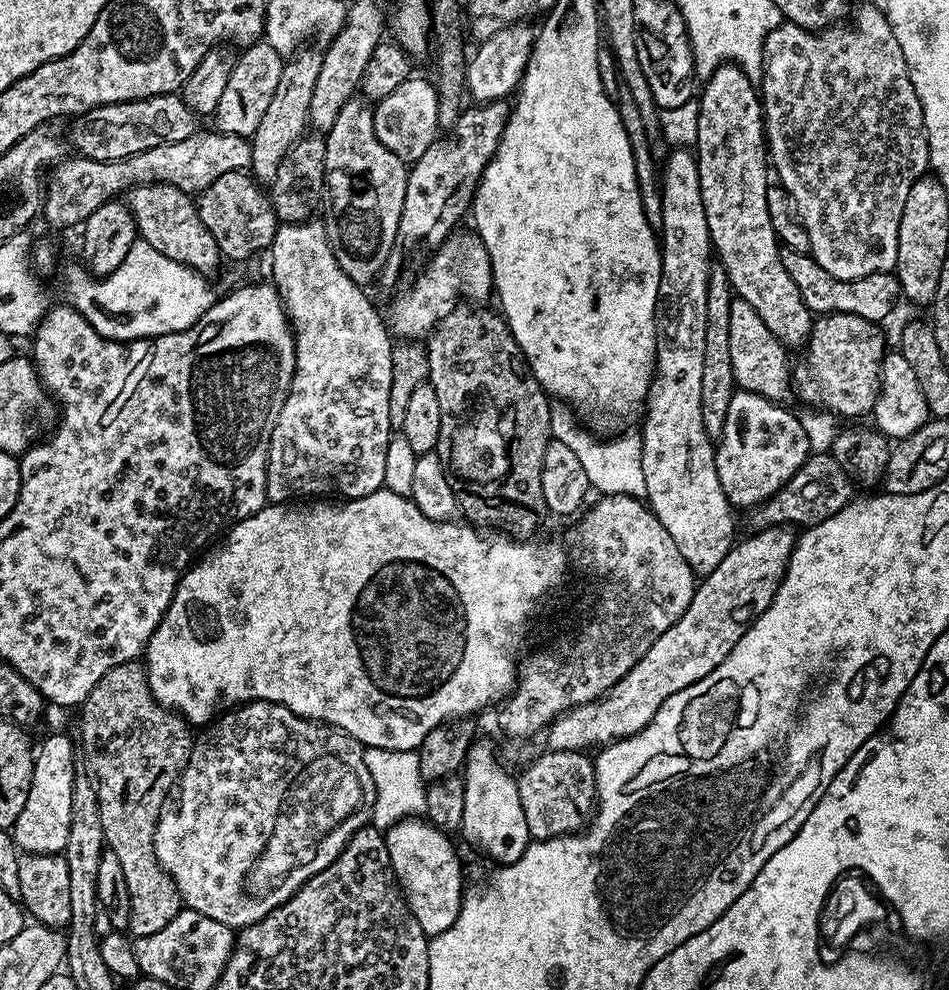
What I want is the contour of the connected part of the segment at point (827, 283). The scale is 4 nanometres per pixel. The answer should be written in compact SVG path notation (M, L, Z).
M781 251L780 257L786 266L786 274L794 278L794 286L802 294L806 306L813 314L841 312L842 314L854 314L861 318L875 322L883 322L892 312L896 299L901 299L899 282L892 272L875 272L869 276L863 276L857 280L843 280L834 278L813 256L807 252Z

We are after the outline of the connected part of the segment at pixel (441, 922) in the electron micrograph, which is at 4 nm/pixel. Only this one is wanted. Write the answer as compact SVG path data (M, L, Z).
M409 818L390 826L384 832L386 850L390 854L392 869L396 875L396 882L400 891L404 893L404 900L408 909L414 914L418 926L422 926L425 936L431 938L450 930L460 913L460 906L464 892L464 872L460 869L460 856L452 845L453 837L435 824L424 818Z

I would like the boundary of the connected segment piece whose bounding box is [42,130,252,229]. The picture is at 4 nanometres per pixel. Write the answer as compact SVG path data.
M197 130L190 138L182 138L182 142L170 142L169 144L163 144L162 146L154 146L154 150L142 150L138 154L133 156L127 156L121 160L86 160L83 158L65 158L60 161L59 164L55 165L47 173L46 183L44 186L44 198L42 201L42 216L43 219L48 219L50 223L56 228L72 228L75 229L77 226L83 225L86 218L90 218L90 214L94 214L94 210L98 210L98 206L108 203L109 200L119 197L121 194L127 193L129 190L136 187L138 184L169 184L170 186L178 186L178 190L189 194L199 194L202 190L206 190L206 186L210 186L210 182L215 182L216 179L222 178L222 174L230 174L231 172L242 172L245 171L250 165L250 154L252 153L251 143L245 137L236 136L232 132L218 132L215 130Z

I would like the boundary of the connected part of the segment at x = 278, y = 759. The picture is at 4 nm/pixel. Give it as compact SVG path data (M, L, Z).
M253 700L251 704L241 704L217 716L201 732L204 733L201 736L199 733L198 739L193 743L190 758L186 762L183 774L180 775L174 803L165 807L156 823L154 834L156 861L175 882L181 901L187 907L198 914L206 914L206 918L214 918L214 922L222 922L230 929L239 930L266 918L267 914L264 912L266 906L262 902L242 902L240 894L220 896L220 890L222 886L226 886L228 892L234 890L232 880L240 882L240 876L244 874L246 866L250 864L258 848L264 844L264 840L272 834L284 800L288 798L292 788L300 782L300 778L294 778L296 770L304 762L322 754L324 750L332 750L334 746L350 746L350 760L354 754L360 780L368 792L368 802L376 797L374 778L370 778L370 770L366 770L364 758L358 758L359 743L353 736L348 736L340 729L327 724L307 720L305 716L296 716L281 704L271 704L265 700Z

